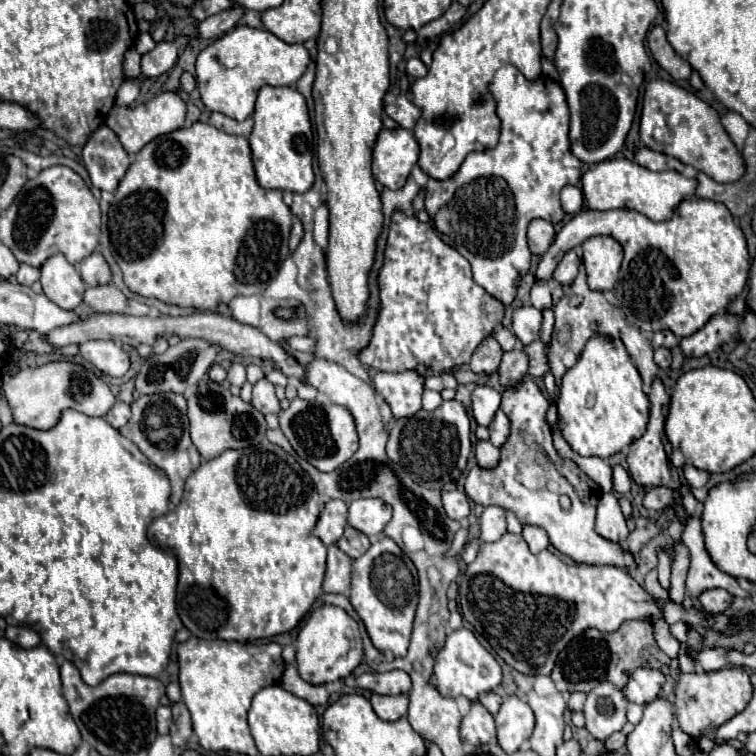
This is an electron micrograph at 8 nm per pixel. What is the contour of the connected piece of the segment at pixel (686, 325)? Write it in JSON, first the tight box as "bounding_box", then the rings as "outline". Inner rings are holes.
{"bounding_box":[537,199,749,337],"outline":[[[685,199],[675,215],[665,223],[649,221],[649,217],[641,215],[639,211],[631,209],[613,209],[613,211],[579,211],[569,223],[563,225],[563,229],[555,235],[555,241],[551,243],[549,251],[541,257],[537,279],[551,281],[551,275],[563,255],[577,245],[581,245],[585,239],[593,235],[609,235],[617,239],[625,249],[625,259],[619,273],[619,285],[623,291],[621,311],[625,313],[625,319],[629,325],[641,329],[641,331],[671,331],[675,337],[689,337],[695,331],[699,331],[713,315],[723,313],[727,305],[743,291],[747,283],[749,273],[749,253],[743,231],[735,225],[729,209],[725,205],[719,205],[715,201],[707,199]]]}

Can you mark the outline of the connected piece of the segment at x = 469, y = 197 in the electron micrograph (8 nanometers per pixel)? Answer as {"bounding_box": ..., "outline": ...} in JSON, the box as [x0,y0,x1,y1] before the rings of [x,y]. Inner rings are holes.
{"bounding_box":[425,65,581,307],"outline":[[[503,65],[495,73],[489,91],[495,97],[495,113],[501,121],[497,147],[481,153],[471,153],[459,167],[459,171],[445,181],[429,179],[425,185],[425,209],[439,237],[449,247],[455,247],[471,263],[473,279],[489,295],[501,299],[501,303],[507,307],[515,299],[523,271],[527,273],[531,267],[531,251],[527,249],[525,241],[527,225],[533,219],[545,219],[554,225],[565,217],[559,193],[565,185],[579,185],[581,161],[569,151],[567,101],[563,87],[557,81],[549,79],[547,75],[539,75],[535,81],[529,81],[513,65]]]}

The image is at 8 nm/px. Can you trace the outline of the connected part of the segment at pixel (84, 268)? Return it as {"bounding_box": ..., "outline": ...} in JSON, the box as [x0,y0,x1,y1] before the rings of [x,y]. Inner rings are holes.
{"bounding_box":[77,251,111,285],"outline":[[[93,251],[89,257],[85,257],[79,265],[77,265],[81,279],[89,285],[105,285],[111,281],[111,269],[107,265],[107,261],[103,259],[103,255],[99,251]]]}

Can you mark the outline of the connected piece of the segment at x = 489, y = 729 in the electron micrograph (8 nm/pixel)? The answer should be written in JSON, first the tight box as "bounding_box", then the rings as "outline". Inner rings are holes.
{"bounding_box":[461,701,495,745],"outline":[[[475,701],[471,705],[469,715],[465,715],[461,721],[461,739],[471,745],[485,745],[493,737],[495,737],[493,715],[479,701]]]}

